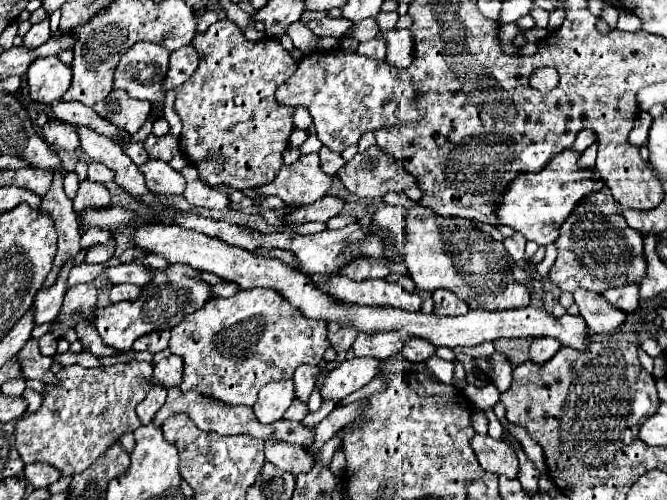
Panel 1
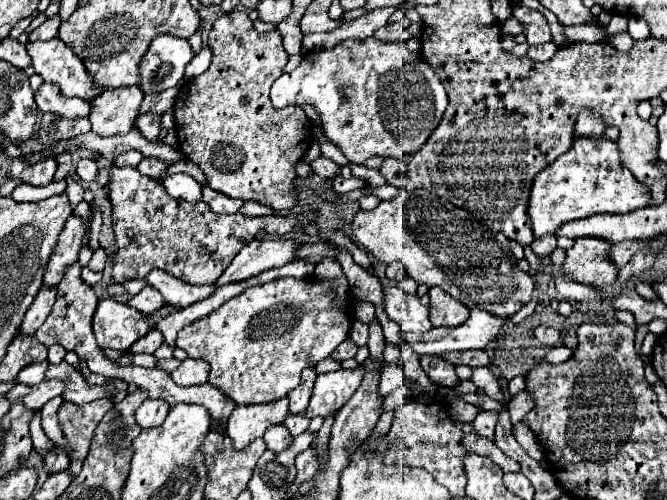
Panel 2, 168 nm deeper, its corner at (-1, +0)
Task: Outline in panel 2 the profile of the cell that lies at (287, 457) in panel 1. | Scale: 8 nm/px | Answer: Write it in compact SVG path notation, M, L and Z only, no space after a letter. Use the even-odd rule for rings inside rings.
M283 423L271 425L271 427L267 429L267 433L265 433L263 439L265 439L267 447L269 447L271 451L275 451L275 453L287 449L287 447L293 443L293 437L291 437L291 433L287 431L287 427L283 427Z

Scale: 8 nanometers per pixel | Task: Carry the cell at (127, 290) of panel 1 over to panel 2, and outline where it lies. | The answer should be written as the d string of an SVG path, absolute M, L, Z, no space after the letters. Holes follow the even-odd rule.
M145 287L139 295L131 297L129 305L135 307L137 311L141 311L141 313L153 313L153 311L157 311L159 307L165 307L167 303L165 303L165 299L159 295L159 291L155 291L153 287Z

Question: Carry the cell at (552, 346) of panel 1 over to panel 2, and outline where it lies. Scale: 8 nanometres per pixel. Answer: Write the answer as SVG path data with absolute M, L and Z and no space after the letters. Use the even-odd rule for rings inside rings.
M539 325L533 329L533 335L543 343L543 345L553 345L559 341L561 333L557 329L551 329L551 327L545 327L545 325Z

